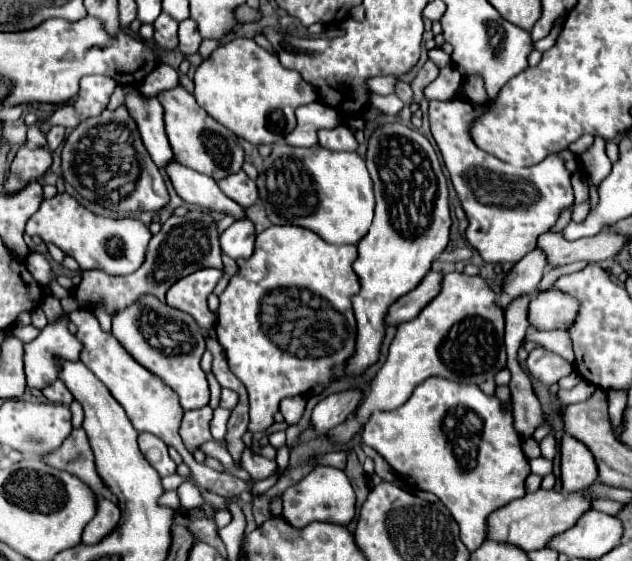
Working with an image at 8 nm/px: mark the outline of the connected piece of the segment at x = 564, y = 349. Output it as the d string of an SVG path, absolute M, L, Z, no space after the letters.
M566 330L533 331L526 334L523 343L529 341L559 354L571 364L574 362L572 341Z

